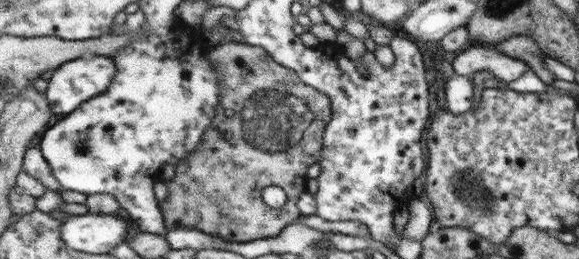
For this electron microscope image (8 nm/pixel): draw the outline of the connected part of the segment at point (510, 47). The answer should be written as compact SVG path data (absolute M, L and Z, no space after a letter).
M515 34L503 42L501 53L527 62L527 65L537 74L538 78L546 84L551 84L556 78L546 69L543 60L539 57L538 48L537 43L531 37Z

